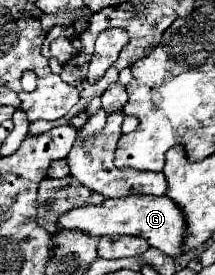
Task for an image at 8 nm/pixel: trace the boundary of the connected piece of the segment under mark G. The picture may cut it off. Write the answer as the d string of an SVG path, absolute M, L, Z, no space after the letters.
M131 195L131 197L117 197L117 199L105 199L101 205L83 205L67 211L57 219L57 231L83 231L93 237L103 235L135 235L143 237L151 247L177 257L181 253L183 243L183 231L185 231L185 219L181 219L181 211L177 211L177 205L167 197L153 197L153 195Z

